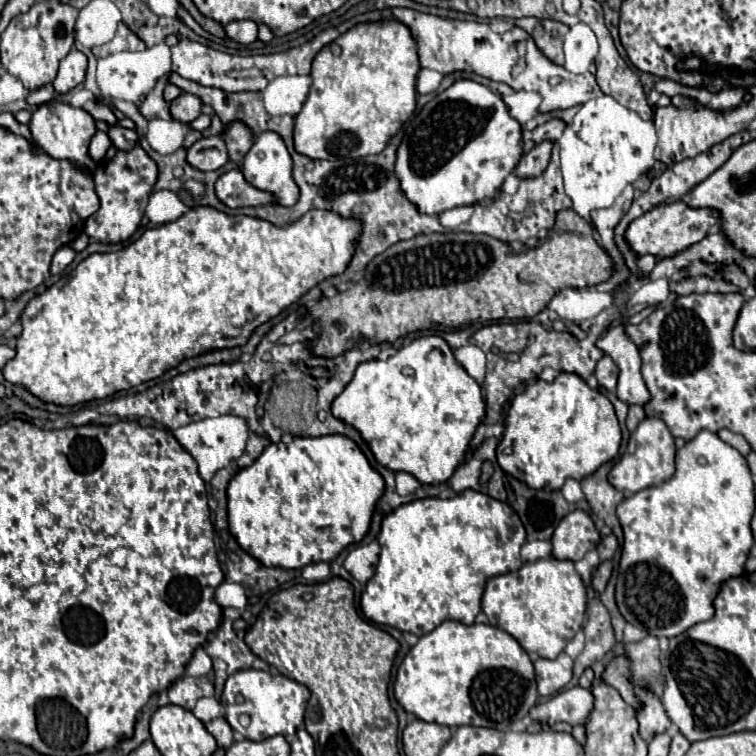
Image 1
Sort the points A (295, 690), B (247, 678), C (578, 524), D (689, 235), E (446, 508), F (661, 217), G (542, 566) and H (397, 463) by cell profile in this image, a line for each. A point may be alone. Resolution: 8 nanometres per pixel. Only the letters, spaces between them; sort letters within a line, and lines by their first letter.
A B
C
D F
E
G
H

